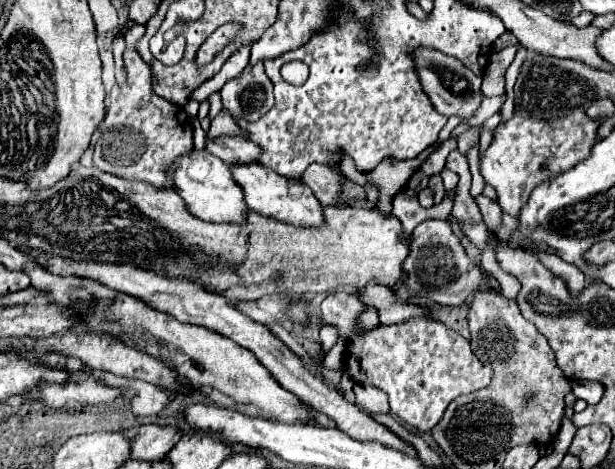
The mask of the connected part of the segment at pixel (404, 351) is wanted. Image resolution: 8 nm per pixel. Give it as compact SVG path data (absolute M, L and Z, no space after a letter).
M345 291L331 293L321 303L323 323L333 325L339 337L345 339L345 371L351 381L385 391L391 413L401 421L427 433L439 423L443 411L455 397L475 393L489 385L493 375L491 367L473 355L469 341L457 331L427 319L411 319L397 325L379 323L373 329L361 329L357 315L363 309L363 303Z

